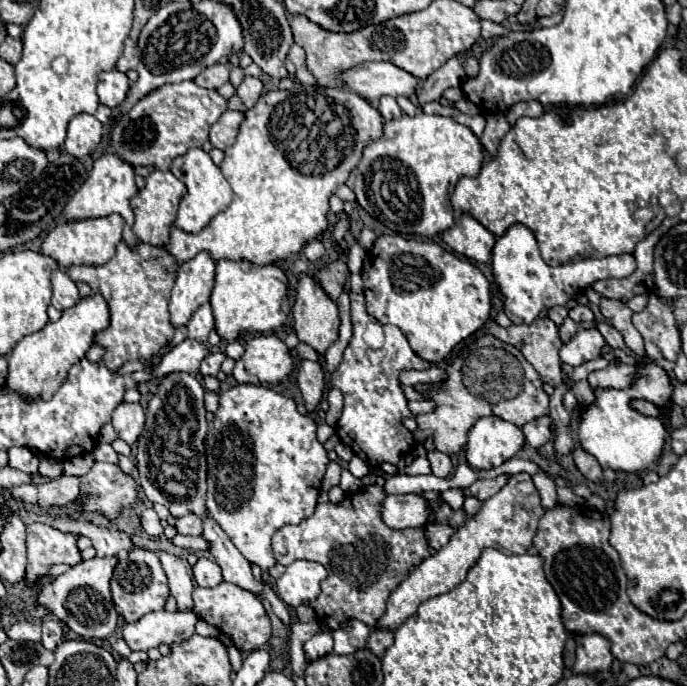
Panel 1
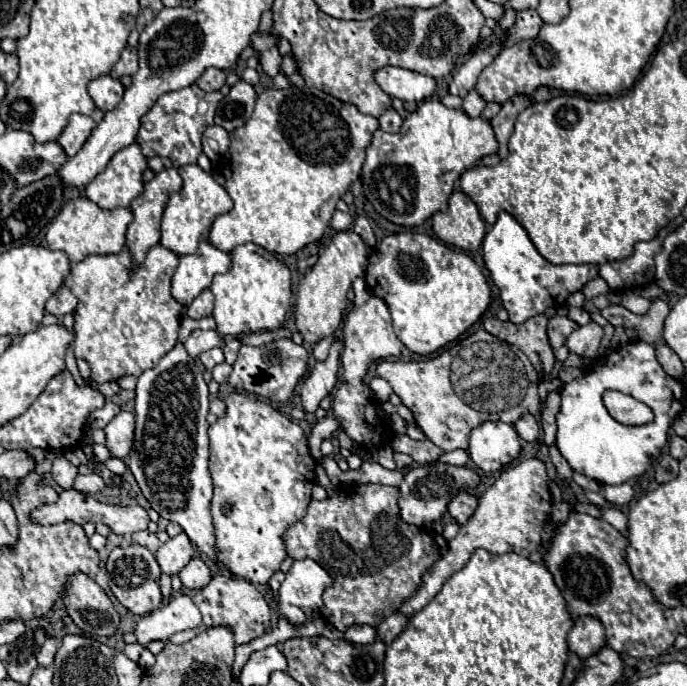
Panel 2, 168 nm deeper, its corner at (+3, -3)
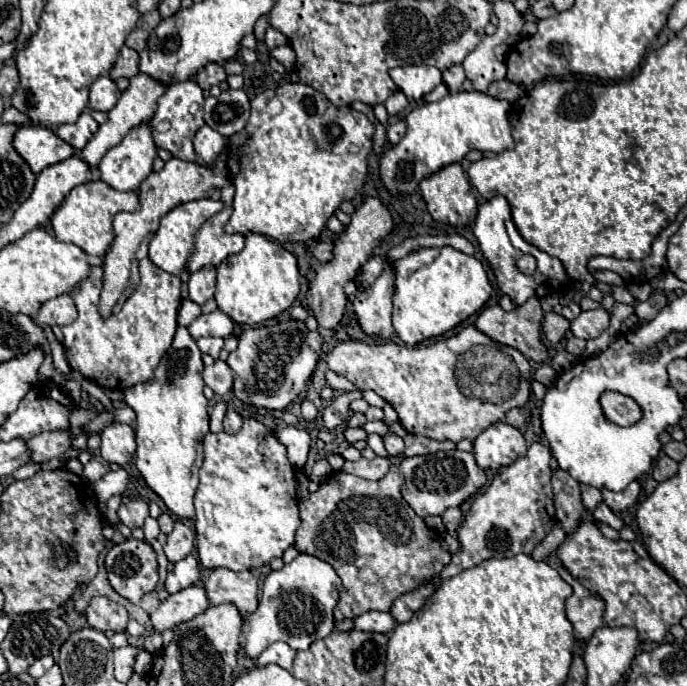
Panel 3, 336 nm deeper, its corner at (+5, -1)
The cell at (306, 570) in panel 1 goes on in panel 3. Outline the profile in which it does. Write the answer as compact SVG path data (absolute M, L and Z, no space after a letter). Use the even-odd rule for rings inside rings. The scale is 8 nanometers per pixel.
M299 553L281 571L271 571L263 585L259 607L247 619L245 655L257 659L267 645L285 641L291 649L307 649L313 641L327 637L333 631L333 607L339 599L341 579L333 567L313 555Z

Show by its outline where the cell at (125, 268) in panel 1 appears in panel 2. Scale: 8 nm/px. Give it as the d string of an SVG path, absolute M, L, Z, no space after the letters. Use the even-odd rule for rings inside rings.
M161 245L149 249L145 263L131 275L129 273L131 255L123 249L119 255L89 255L81 263L75 263L65 279L65 285L73 289L75 297L79 299L75 311L75 341L73 351L77 359L85 359L91 367L91 381L105 383L117 381L119 377L133 375L139 377L143 371L155 367L159 359L171 351L177 343L179 319L181 319L181 303L171 295L171 277L179 265L179 257Z

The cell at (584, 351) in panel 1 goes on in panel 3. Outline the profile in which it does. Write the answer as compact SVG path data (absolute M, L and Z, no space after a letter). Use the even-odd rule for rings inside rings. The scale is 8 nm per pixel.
M605 309L583 311L577 319L571 321L571 333L579 339L599 337L609 327L609 313Z

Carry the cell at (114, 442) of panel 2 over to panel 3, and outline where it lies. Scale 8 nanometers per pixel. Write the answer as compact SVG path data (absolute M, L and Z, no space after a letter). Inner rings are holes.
M111 423L101 433L101 457L107 463L125 465L135 455L135 431L127 423Z

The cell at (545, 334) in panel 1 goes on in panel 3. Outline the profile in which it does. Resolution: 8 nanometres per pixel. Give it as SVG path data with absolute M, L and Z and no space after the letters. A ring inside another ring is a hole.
M529 299L525 305L521 305L513 311L503 311L499 305L485 307L479 313L475 327L479 331L483 331L485 335L489 335L493 341L519 349L527 359L531 359L535 363L545 363L547 361L547 349L541 343L541 321L543 321L543 311L539 305L539 299Z

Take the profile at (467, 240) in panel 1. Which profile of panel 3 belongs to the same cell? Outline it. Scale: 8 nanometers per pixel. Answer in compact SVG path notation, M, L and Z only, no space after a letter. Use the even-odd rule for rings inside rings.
M459 163L443 167L419 185L429 215L453 227L467 227L477 215L477 197Z

